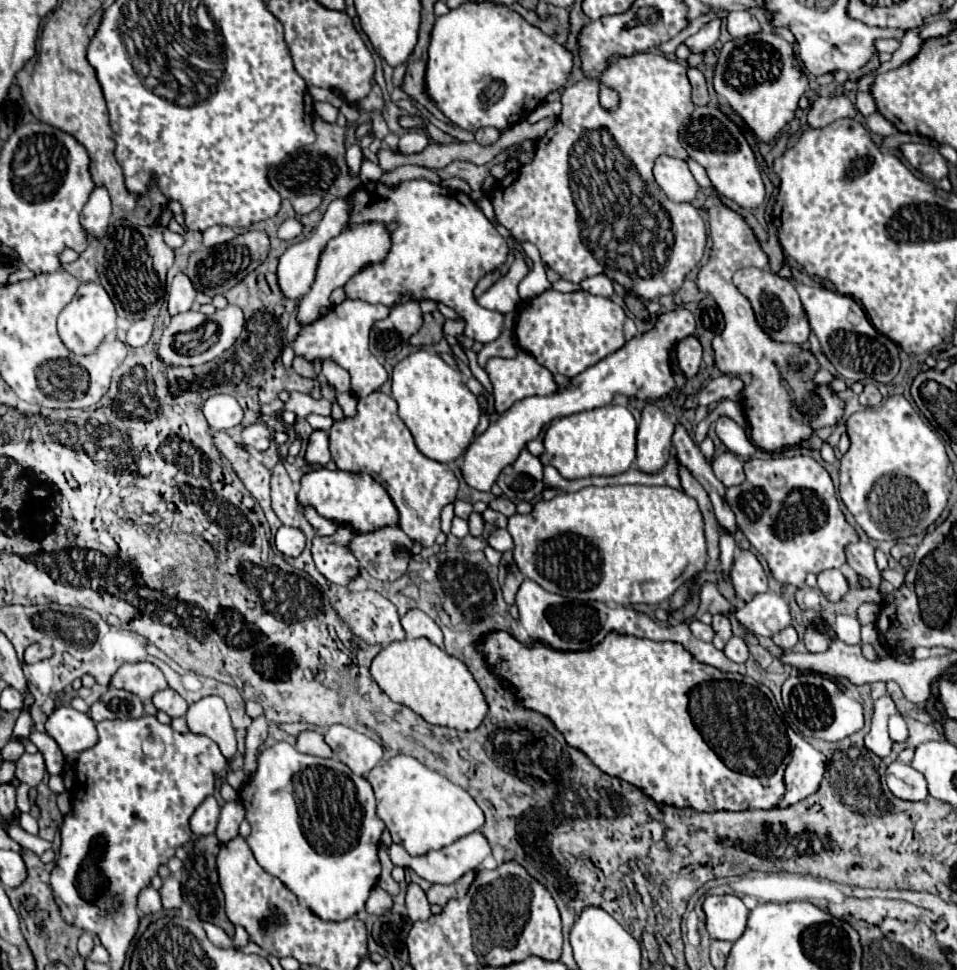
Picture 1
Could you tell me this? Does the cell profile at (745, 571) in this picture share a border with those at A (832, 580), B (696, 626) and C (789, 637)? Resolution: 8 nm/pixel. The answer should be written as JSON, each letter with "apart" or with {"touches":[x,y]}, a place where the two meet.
{"A":"apart","B":"apart","C":"apart"}

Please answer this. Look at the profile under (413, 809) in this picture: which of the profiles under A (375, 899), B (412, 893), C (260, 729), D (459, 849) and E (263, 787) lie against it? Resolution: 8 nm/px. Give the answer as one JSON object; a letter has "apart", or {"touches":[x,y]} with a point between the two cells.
{"A":"apart","B":"apart","C":"apart","D":{"touches":[432,850]},"E":{"touches":[375,802]}}

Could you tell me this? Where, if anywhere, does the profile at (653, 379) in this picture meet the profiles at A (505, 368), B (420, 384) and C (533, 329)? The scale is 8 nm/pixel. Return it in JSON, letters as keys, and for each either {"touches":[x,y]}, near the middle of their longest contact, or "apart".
{"A":{"touches":[524,398]},"B":{"touches":[468,447]},"C":{"touches":[599,360]}}

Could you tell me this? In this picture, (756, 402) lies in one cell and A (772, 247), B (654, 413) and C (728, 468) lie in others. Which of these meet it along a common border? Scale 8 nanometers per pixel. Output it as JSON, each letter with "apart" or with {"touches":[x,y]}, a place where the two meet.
{"A":{"touches":[765,253]},"B":"apart","C":"apart"}

